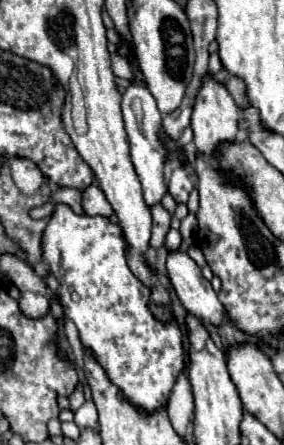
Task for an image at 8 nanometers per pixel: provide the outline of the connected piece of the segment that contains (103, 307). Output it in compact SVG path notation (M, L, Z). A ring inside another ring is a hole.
M56 204L50 222L46 226L46 232L42 236L42 250L44 250L42 260L46 264L46 270L52 272L60 282L58 296L60 304L64 306L64 316L68 316L76 324L84 348L90 348L94 352L96 360L102 364L108 378L124 392L124 396L132 404L140 406L146 412L154 412L156 408L164 406L178 372L186 366L182 332L176 322L162 324L148 310L146 302L150 290L130 272L126 264L124 258L126 244L122 240L120 226L116 226L108 218L78 216L72 212L70 206ZM72 294L78 294L78 300L74 300Z

